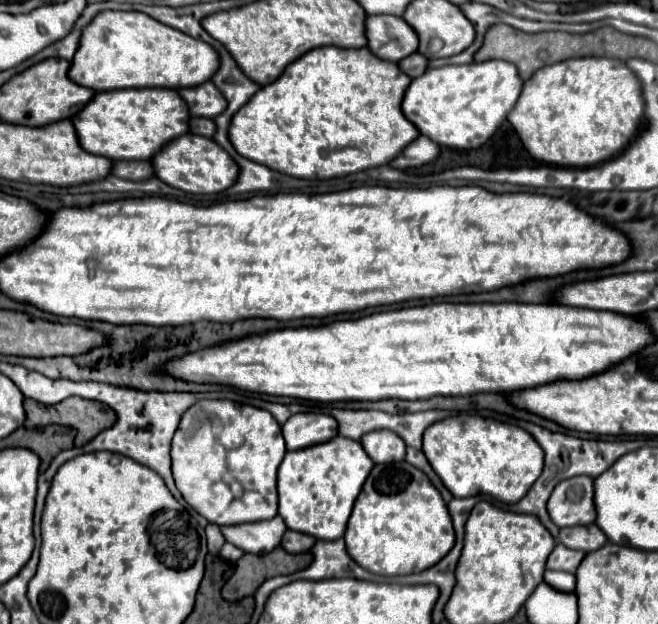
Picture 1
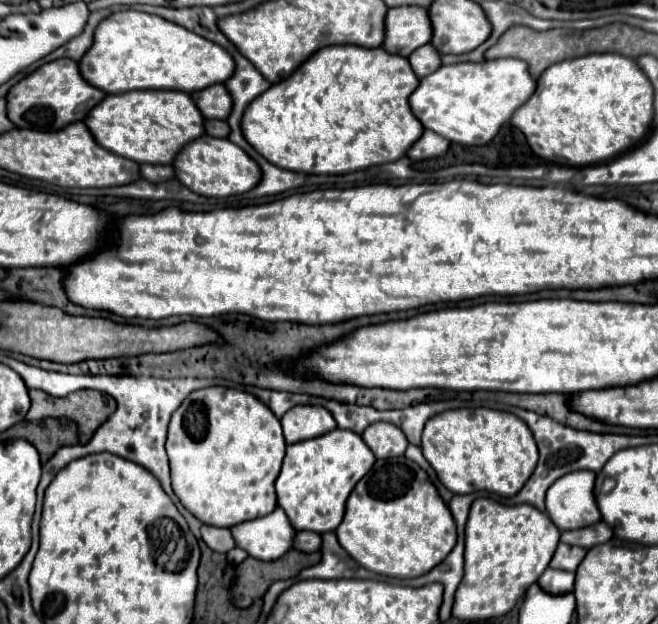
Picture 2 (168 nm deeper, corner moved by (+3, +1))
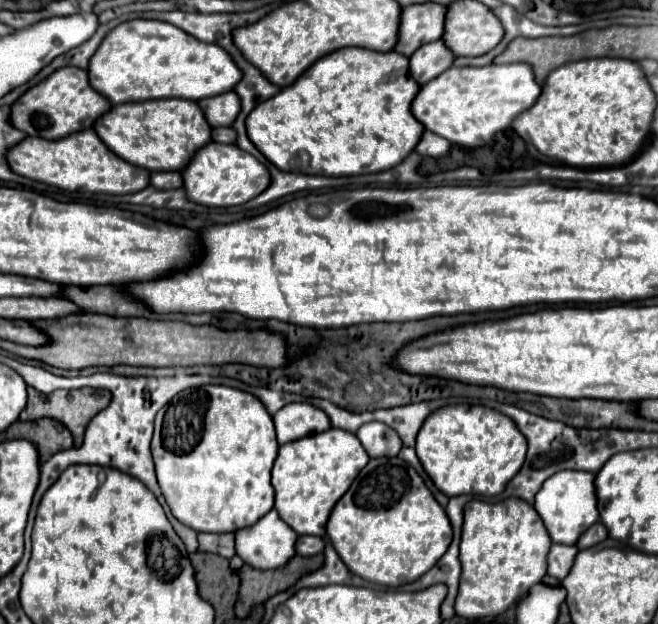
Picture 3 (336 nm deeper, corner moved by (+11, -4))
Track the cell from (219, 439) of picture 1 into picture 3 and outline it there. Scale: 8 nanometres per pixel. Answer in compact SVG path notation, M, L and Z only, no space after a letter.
M199 386L177 394L157 412L151 442L161 492L173 516L195 532L235 532L259 522L273 508L271 468L277 450L275 426L265 406L253 394L229 386Z

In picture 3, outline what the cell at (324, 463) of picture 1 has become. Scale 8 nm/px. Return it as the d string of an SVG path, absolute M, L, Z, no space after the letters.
M329 428L321 434L305 436L279 448L273 466L273 490L277 492L277 512L297 534L325 536L329 514L337 500L349 490L361 468L369 462L367 452L355 434Z

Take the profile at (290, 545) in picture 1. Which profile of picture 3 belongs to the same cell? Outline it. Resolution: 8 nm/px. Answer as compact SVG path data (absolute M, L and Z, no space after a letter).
M299 536L295 550L299 556L315 556L319 552L323 552L323 540L319 536Z

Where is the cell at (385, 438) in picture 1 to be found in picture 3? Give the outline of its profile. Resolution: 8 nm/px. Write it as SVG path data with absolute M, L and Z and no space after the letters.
M379 422L361 426L357 430L357 438L361 440L369 458L397 456L401 450L401 438L397 436L397 432L385 424L379 424Z

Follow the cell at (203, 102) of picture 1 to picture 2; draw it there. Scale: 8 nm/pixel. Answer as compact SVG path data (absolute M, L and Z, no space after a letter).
M221 83L211 85L203 91L195 91L195 93L191 93L191 97L205 119L227 119L233 109L231 93Z

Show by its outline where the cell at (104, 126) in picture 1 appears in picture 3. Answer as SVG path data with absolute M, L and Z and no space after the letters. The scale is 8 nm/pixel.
M177 98L115 104L107 114L97 118L93 130L119 158L151 172L185 168L191 156L211 140L211 126L205 122L201 108L191 100Z

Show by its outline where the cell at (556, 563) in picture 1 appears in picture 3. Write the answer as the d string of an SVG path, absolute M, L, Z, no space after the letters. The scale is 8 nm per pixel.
M553 544L551 552L549 552L549 570L547 570L547 574L557 578L557 580L563 580L569 574L577 552L579 552L577 546Z

